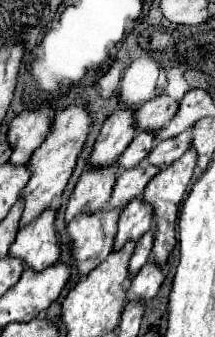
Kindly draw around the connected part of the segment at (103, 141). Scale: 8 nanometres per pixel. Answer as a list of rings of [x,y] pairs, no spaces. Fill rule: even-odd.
[[[134,109],[114,111],[100,129],[88,165],[96,163],[106,165],[110,161],[116,161],[134,139],[134,133],[136,133],[136,111]]]

